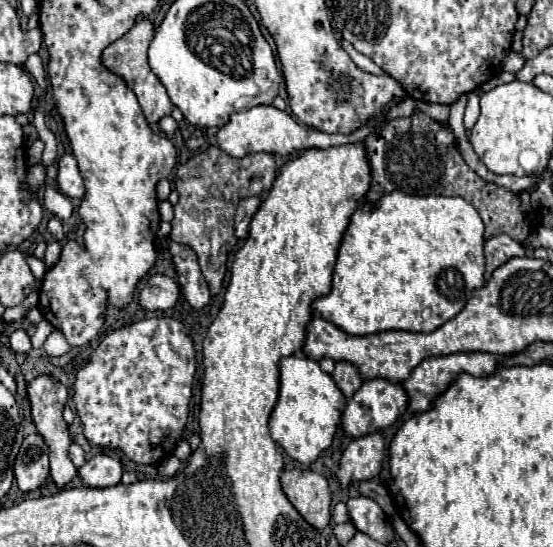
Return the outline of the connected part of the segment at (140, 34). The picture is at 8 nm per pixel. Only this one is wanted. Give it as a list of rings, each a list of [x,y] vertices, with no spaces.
[[[141,19],[133,31],[129,31],[129,35],[123,35],[121,39],[117,39],[117,43],[111,43],[105,51],[103,51],[103,65],[105,69],[109,69],[111,73],[115,73],[117,77],[121,77],[127,87],[137,95],[137,101],[143,109],[143,115],[147,119],[149,125],[155,125],[161,117],[171,115],[173,103],[165,91],[165,87],[159,83],[159,79],[149,71],[149,63],[147,63],[147,47],[153,39],[153,25],[147,19]]]

